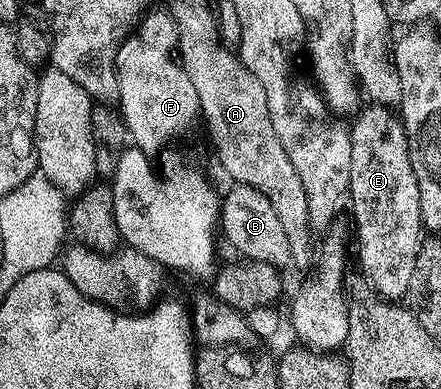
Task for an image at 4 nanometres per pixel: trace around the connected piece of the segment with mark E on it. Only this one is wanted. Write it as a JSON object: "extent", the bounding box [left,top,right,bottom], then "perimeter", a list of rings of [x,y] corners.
{"extent":[348,104,422,302],"perimeter":[[[369,104],[367,107],[361,108],[355,114],[354,120],[356,122],[350,125],[350,132],[348,138],[352,146],[350,147],[350,183],[348,184],[348,192],[350,194],[350,205],[352,201],[352,215],[356,219],[356,237],[360,240],[360,269],[364,272],[366,280],[372,284],[371,292],[375,296],[391,302],[399,302],[404,294],[406,283],[409,282],[410,275],[415,267],[416,257],[420,253],[420,246],[422,242],[422,222],[420,220],[420,188],[416,182],[416,176],[412,170],[412,164],[408,158],[408,137],[404,133],[404,126],[399,118],[386,107]]]}

